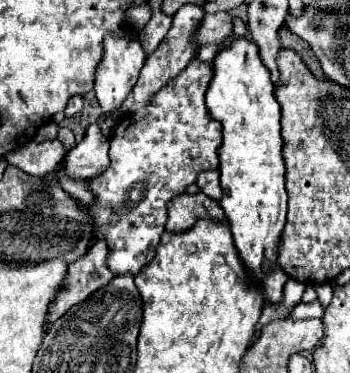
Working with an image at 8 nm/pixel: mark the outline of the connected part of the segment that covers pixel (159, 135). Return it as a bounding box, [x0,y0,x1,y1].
[89,61,221,275]

